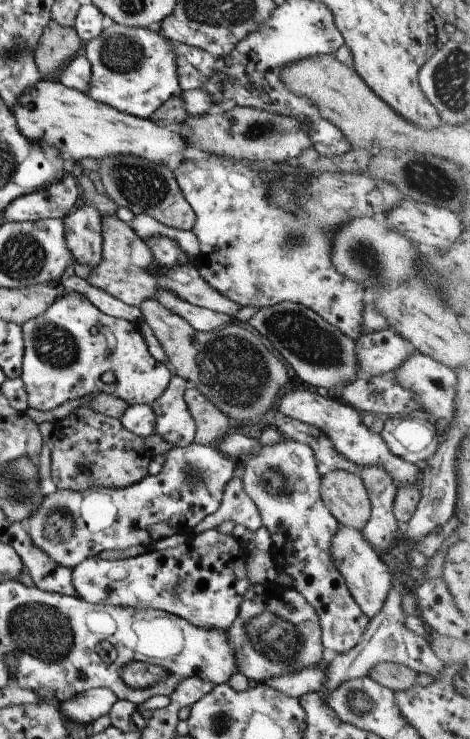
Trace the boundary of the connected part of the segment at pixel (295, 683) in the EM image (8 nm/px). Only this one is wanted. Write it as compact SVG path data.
M323 660L318 666L308 666L298 672L280 674L276 678L268 678L263 684L268 684L270 688L274 688L278 692L284 692L288 696L300 699L308 692L319 693L326 678L329 678L326 676L328 666L329 664Z

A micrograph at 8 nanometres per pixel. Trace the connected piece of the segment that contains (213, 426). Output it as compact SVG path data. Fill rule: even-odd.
M188 386L185 390L184 399L190 416L198 424L198 432L195 434L194 443L200 445L218 443L218 440L228 432L229 417L218 406L214 406L194 386Z

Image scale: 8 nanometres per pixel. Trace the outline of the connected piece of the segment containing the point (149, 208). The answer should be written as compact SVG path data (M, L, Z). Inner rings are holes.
M108 156L97 160L98 174L104 193L112 202L116 202L118 209L128 208L134 214L145 213L165 226L184 231L192 231L196 224L196 214L182 195L172 170L144 158L136 156Z

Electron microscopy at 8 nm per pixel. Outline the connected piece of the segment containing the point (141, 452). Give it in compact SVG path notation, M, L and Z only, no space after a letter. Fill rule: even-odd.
M89 405L76 408L62 420L53 423L54 448L52 450L52 471L50 476L57 488L72 491L86 491L92 486L110 486L110 488L125 488L137 484L149 473L148 468L154 455L145 445L144 438L129 432L120 423L120 419L104 416L94 412Z

